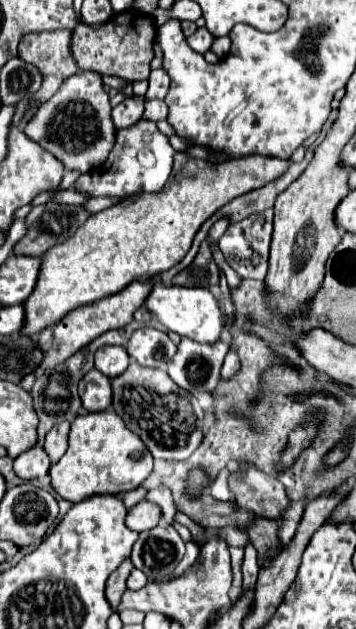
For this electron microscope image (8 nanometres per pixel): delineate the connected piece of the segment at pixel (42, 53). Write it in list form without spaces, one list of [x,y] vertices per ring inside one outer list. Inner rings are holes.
[[[69,29],[23,35],[19,43],[19,57],[27,63],[37,65],[45,77],[45,83],[35,93],[35,97],[31,97],[31,101],[37,101],[41,105],[59,89],[59,85],[67,77],[77,73],[77,63],[75,59],[71,59],[69,51],[69,39]]]

